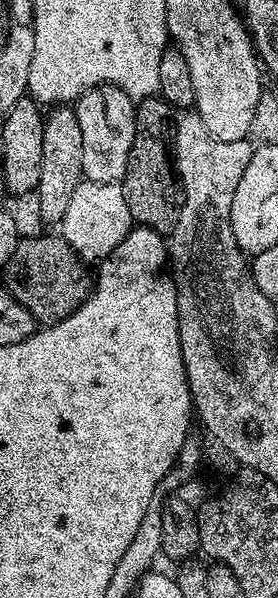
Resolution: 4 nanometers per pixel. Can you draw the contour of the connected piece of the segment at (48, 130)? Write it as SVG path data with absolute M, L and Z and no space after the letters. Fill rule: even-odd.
M67 104L54 107L52 114L48 113L43 119L43 139L41 140L41 176L37 187L39 194L39 214L47 222L62 223L69 200L73 197L74 189L84 180L83 165L81 164L81 124L77 124L74 109Z

